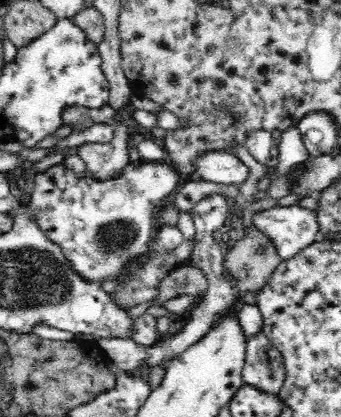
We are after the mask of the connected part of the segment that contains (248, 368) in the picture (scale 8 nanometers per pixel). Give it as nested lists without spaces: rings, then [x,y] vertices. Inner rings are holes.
[[[265,335],[253,338],[252,341],[247,341],[245,367],[243,368],[242,376],[245,384],[272,392],[272,394],[278,394],[280,388],[285,385],[288,378],[285,359]]]

